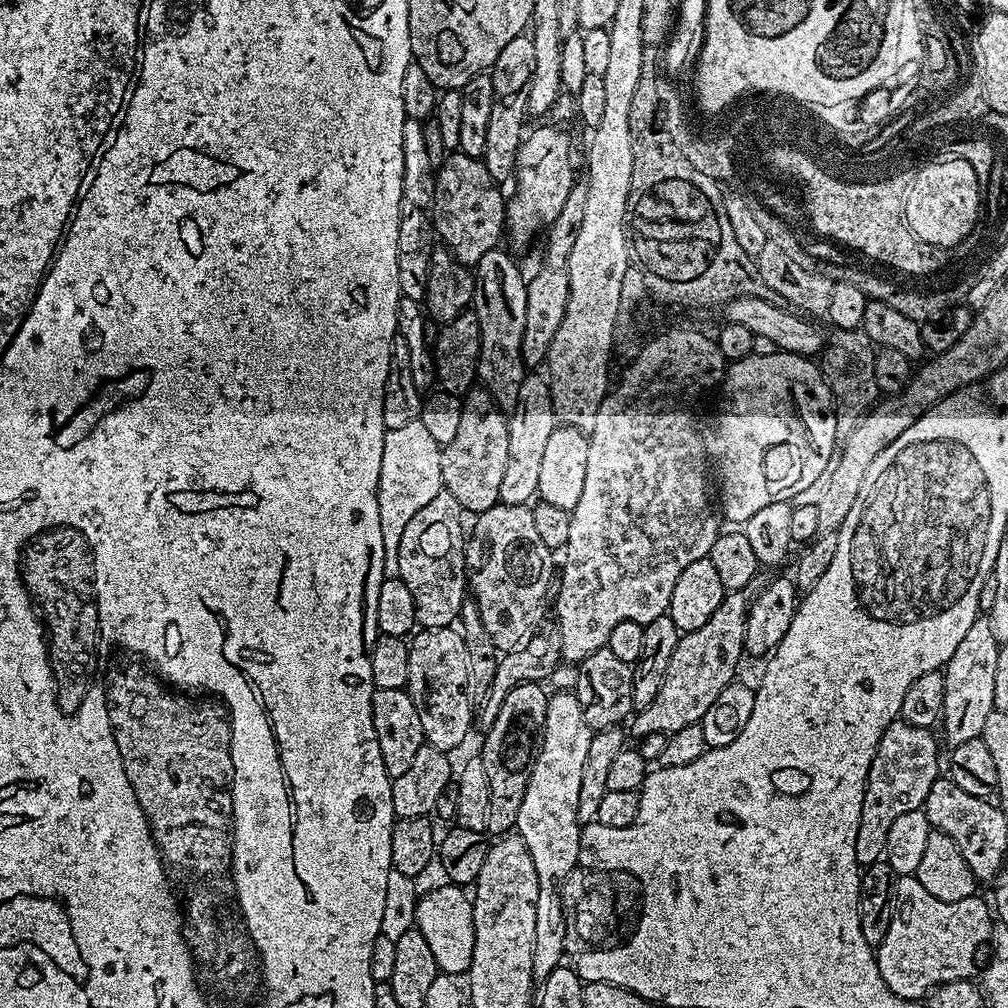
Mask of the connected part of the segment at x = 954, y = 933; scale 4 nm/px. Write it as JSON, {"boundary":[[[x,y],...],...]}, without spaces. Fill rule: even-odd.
{"boundary":[[[915,875],[897,879],[890,930],[886,930],[886,938],[875,949],[882,982],[894,995],[920,1002],[940,984],[975,977],[976,955],[983,948],[985,951],[994,931],[993,909],[982,896],[962,898],[962,902],[942,902],[942,898],[928,893]]]}

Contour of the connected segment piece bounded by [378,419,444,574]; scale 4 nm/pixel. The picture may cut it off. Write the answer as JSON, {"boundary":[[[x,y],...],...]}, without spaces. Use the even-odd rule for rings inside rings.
{"boundary":[[[420,419],[409,422],[398,430],[385,431],[378,490],[378,514],[382,522],[385,573],[396,572],[398,542],[410,518],[414,518],[414,514],[418,514],[418,510],[422,510],[422,506],[427,506],[443,489],[441,451],[442,446],[434,442],[434,437],[428,433],[426,426],[422,426]]]}

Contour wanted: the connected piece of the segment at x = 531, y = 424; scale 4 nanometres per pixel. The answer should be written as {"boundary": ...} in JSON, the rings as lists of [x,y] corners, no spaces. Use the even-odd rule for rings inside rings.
{"boundary":[[[540,374],[525,375],[518,390],[516,406],[507,417],[508,453],[506,471],[502,474],[502,485],[499,490],[500,501],[506,505],[527,505],[537,495],[546,442],[558,427],[558,417],[552,409],[552,389],[549,381],[543,375],[536,375]]]}

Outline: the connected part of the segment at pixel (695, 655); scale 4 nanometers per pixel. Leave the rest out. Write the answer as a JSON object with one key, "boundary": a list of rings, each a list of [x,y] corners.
{"boundary":[[[750,583],[742,590],[727,593],[718,610],[710,614],[710,619],[703,626],[681,635],[678,646],[674,646],[666,678],[662,678],[662,690],[658,690],[658,698],[631,717],[630,725],[636,738],[646,737],[651,732],[677,732],[682,730],[682,726],[699,724],[706,710],[710,710],[714,698],[718,698],[718,694],[722,694],[722,690],[726,690],[726,686],[737,679],[736,667],[740,664],[740,656],[745,655],[748,611],[756,601],[757,591],[757,585]]]}

